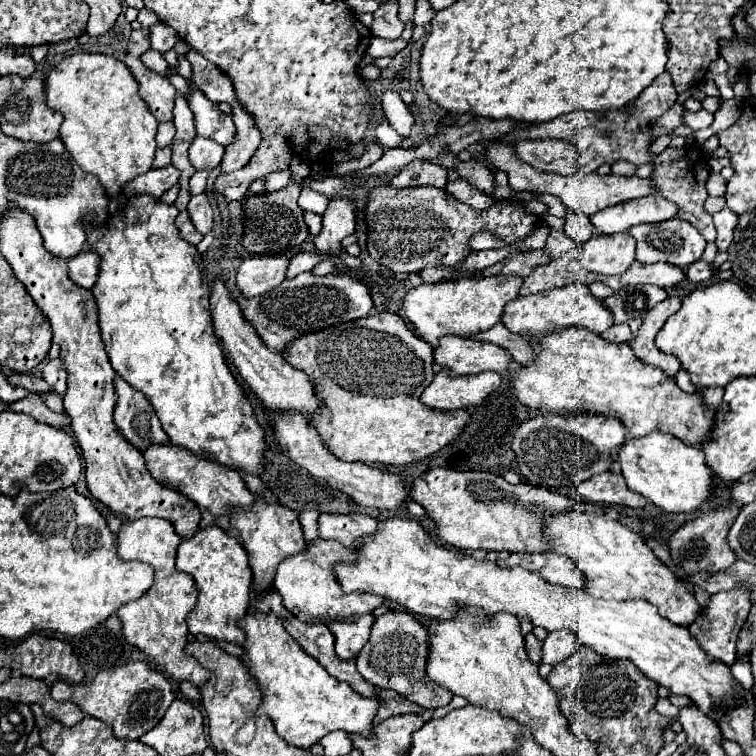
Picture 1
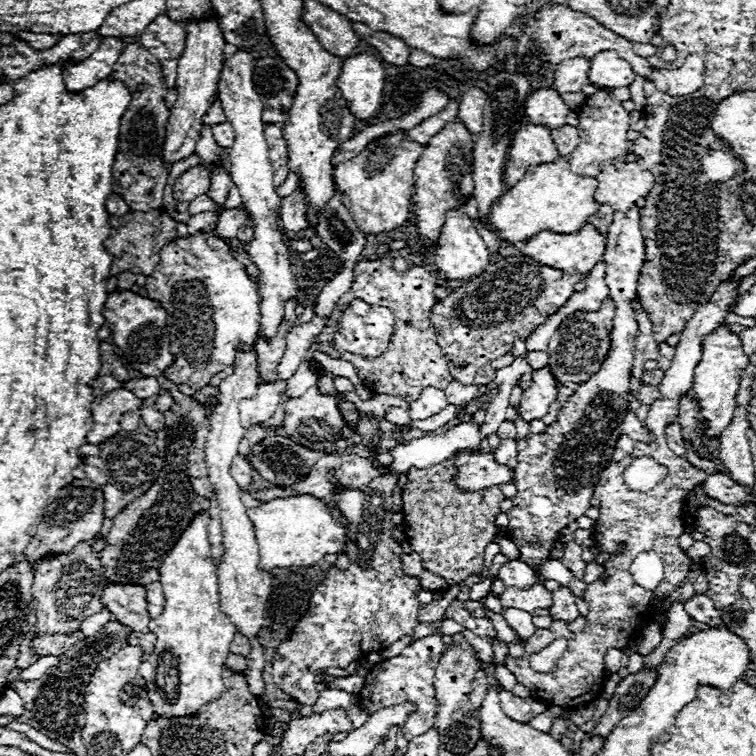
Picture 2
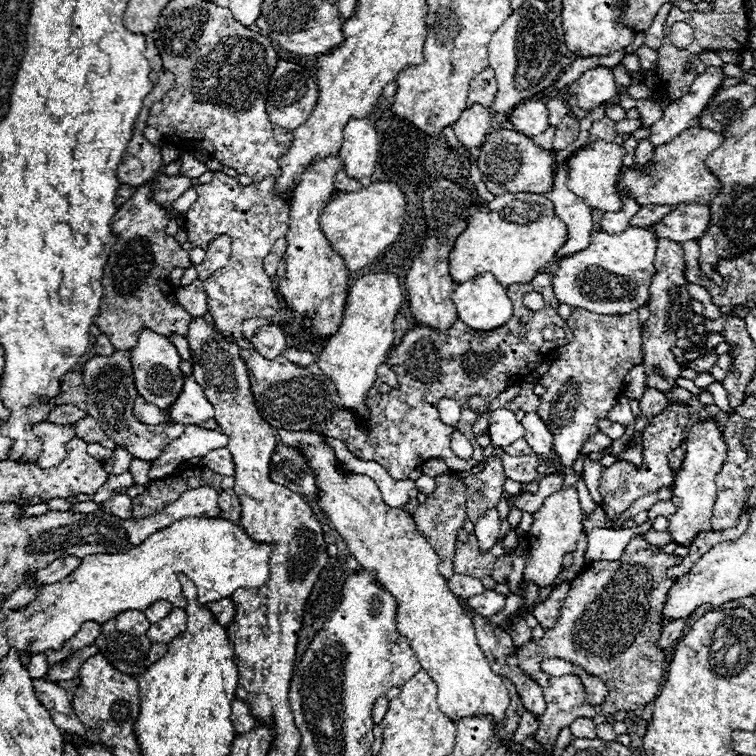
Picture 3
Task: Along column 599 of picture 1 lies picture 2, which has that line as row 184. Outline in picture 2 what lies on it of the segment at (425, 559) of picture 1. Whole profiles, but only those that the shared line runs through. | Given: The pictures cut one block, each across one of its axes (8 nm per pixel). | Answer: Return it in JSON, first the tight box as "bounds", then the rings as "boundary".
{"bounds":[594,160,654,210],"boundary":[[[620,160],[604,162],[600,172],[596,174],[596,180],[598,180],[598,188],[596,188],[594,200],[598,204],[608,204],[614,210],[628,210],[640,198],[644,198],[650,192],[650,188],[654,186],[654,176],[644,166],[640,166],[636,162],[620,162]]]}

